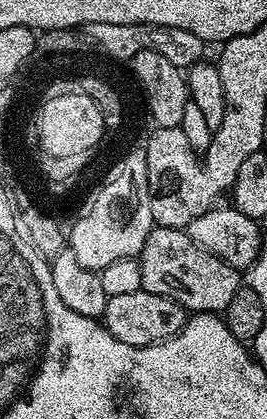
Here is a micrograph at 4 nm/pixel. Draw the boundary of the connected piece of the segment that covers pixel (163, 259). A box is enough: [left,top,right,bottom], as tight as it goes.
[137,229,241,314]

